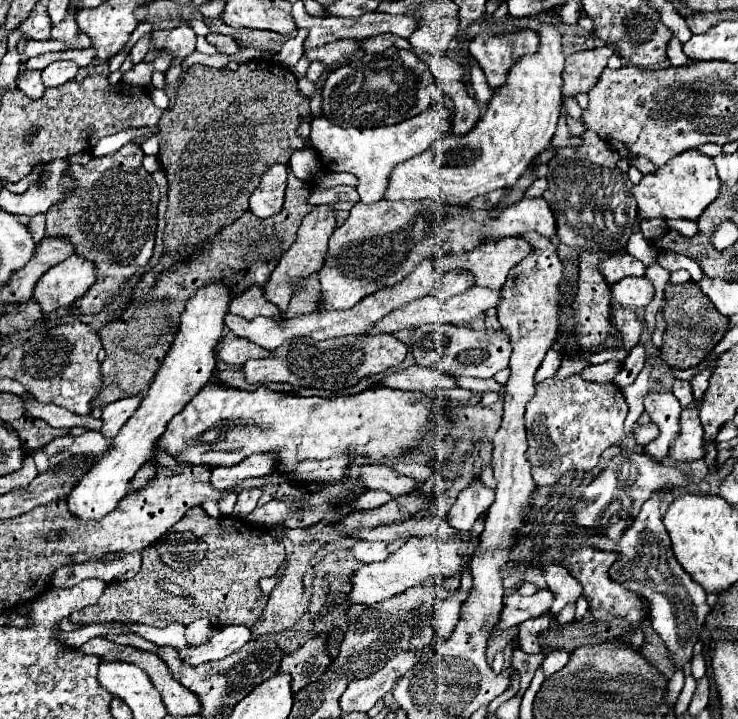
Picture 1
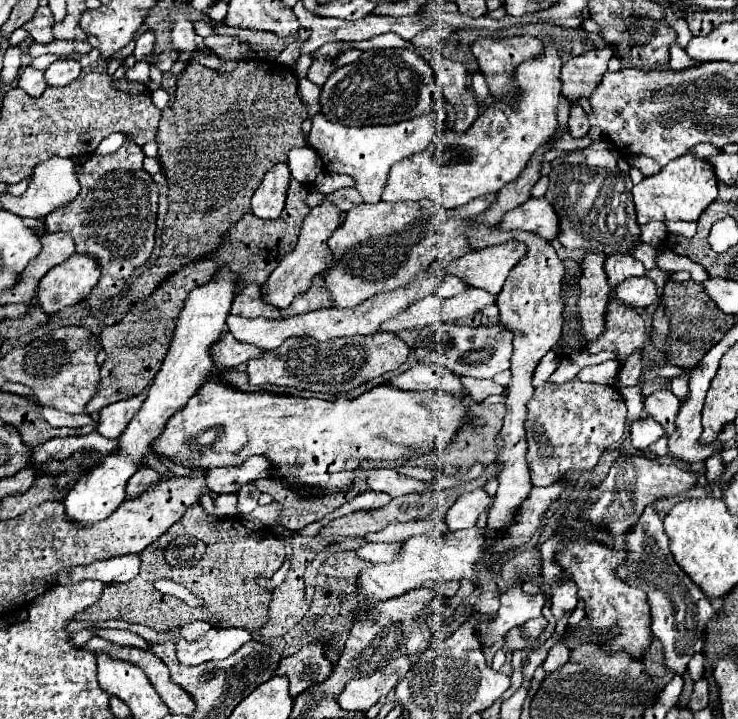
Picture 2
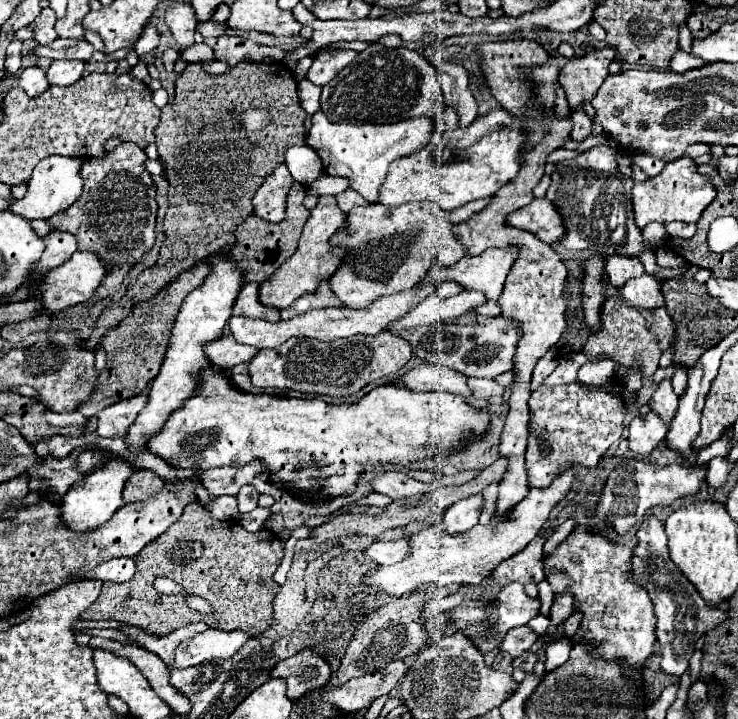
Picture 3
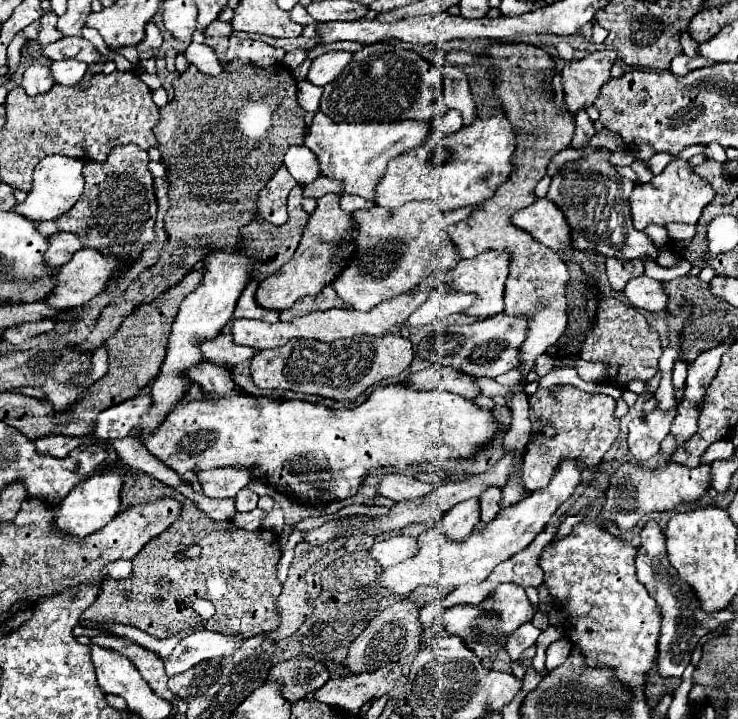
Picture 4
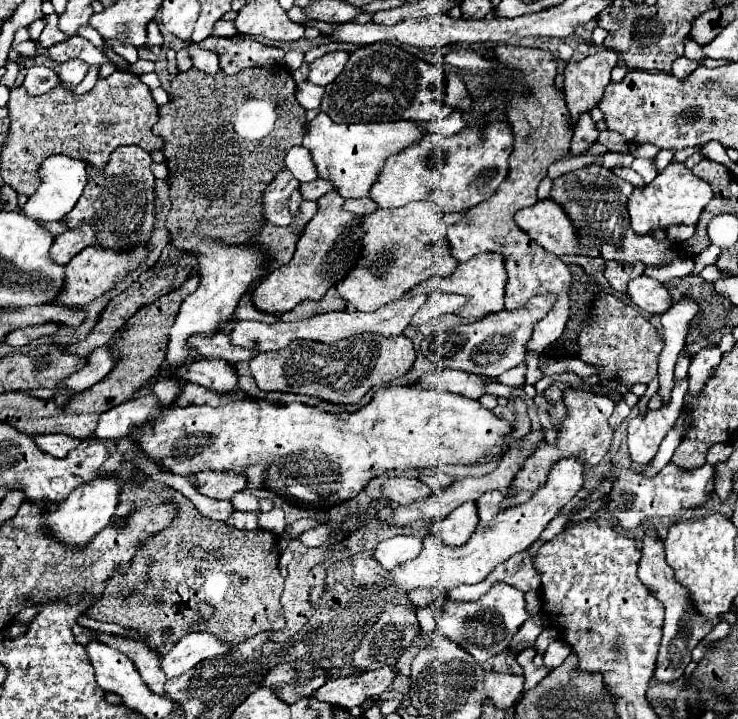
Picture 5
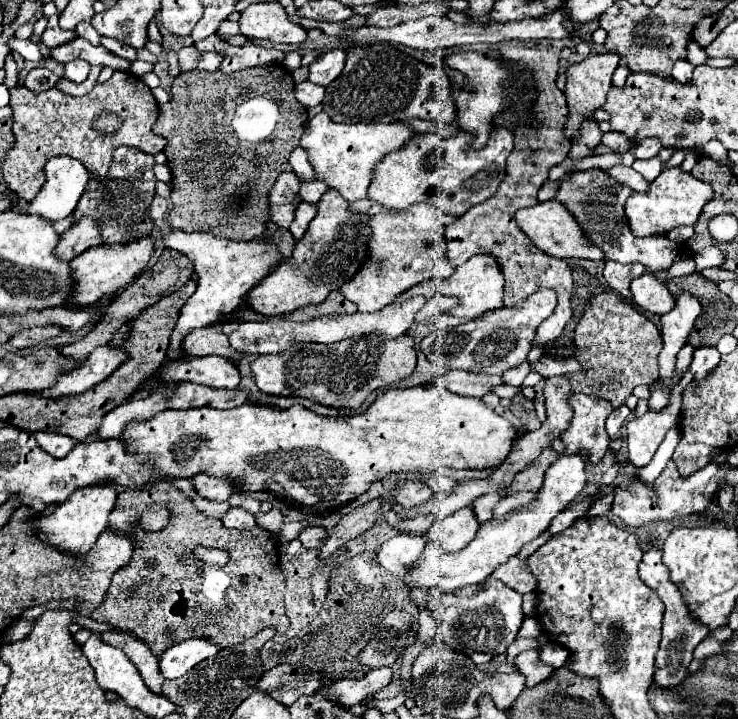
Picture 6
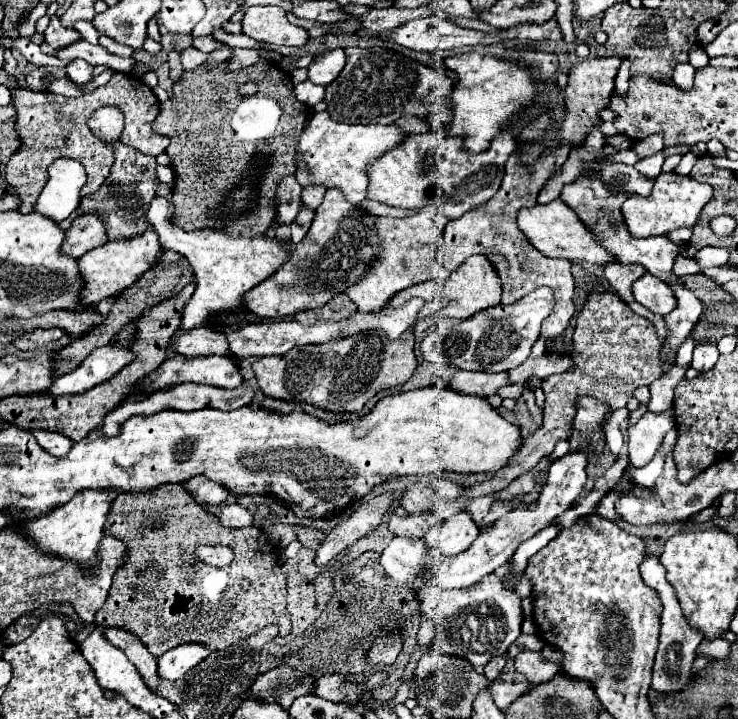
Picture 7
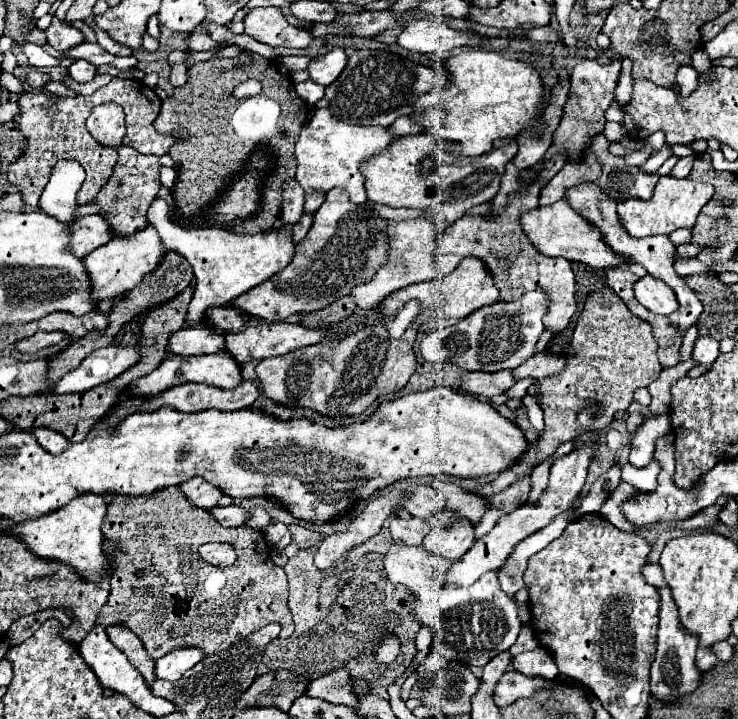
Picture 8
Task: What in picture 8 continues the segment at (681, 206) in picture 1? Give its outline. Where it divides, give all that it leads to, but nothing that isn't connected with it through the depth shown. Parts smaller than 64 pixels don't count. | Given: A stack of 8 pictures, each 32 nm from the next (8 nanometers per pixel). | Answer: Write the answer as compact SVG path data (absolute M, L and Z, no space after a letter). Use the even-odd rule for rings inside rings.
M670 174L660 176L654 194L650 200L638 200L628 198L620 204L620 222L624 222L624 228L634 238L646 238L654 234L670 234L676 228L692 228L696 224L696 218L702 210L702 206L712 198L714 188L702 182L694 182L690 178L674 178Z

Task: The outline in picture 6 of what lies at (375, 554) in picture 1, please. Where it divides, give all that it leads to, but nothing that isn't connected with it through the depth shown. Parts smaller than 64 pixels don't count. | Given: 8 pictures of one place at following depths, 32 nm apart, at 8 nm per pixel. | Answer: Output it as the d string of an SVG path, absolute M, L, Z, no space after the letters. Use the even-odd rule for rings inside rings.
M400 534L400 536L392 536L390 540L386 540L376 552L376 556L382 568L398 576L404 572L404 568L408 568L408 564L412 564L422 554L422 550L424 550L422 536Z

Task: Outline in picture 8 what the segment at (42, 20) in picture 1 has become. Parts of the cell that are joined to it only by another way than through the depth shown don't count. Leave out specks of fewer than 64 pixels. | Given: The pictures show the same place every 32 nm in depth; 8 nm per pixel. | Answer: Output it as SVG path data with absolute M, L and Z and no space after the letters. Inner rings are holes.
M56 16L52 18L52 24L50 28L46 30L46 38L48 38L48 44L58 50L58 52L66 52L70 50L72 46L84 42L84 34L80 30L76 30L74 26L66 26L62 24Z

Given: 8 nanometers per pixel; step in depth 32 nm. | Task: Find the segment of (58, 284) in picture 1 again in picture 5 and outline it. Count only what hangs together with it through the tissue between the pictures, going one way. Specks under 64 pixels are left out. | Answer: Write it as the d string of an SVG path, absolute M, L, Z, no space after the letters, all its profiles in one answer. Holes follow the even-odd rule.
M92 246L84 248L80 254L76 254L66 264L66 268L64 268L64 284L60 288L60 296L56 296L56 300L52 304L68 306L68 308L72 308L72 306L86 306L96 296L108 292L118 282L122 282L128 272L138 268L142 264L142 260L146 258L146 252L148 252L146 246L144 248L136 248L132 252L114 252L114 250L92 248Z

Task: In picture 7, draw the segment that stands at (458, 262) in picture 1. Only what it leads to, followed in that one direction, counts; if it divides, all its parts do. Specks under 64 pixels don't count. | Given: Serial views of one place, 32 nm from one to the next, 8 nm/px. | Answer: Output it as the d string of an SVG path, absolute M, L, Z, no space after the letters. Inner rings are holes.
M470 256L466 262L462 262L452 274L450 278L436 282L436 280L428 280L424 284L414 284L412 288L406 288L404 292L396 294L388 304L404 304L406 300L420 296L426 302L432 298L450 298L452 304L450 308L444 308L444 312L440 312L442 316L450 316L450 318L458 318L458 320L466 320L470 316L476 316L478 312L498 306L500 298L502 298L502 280L496 272L496 268L492 268L492 262L486 256Z

